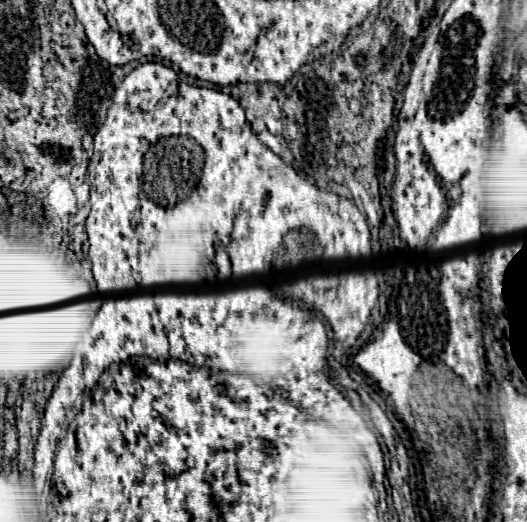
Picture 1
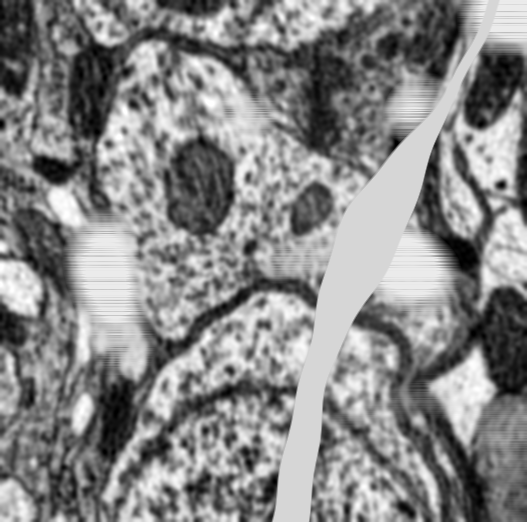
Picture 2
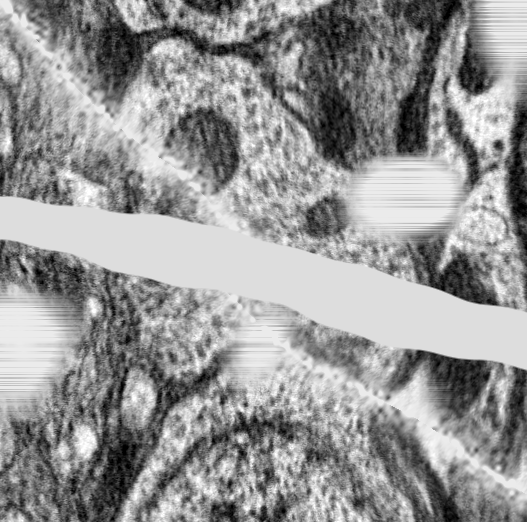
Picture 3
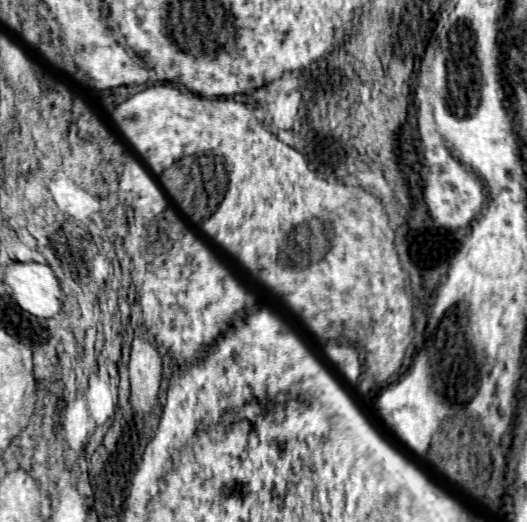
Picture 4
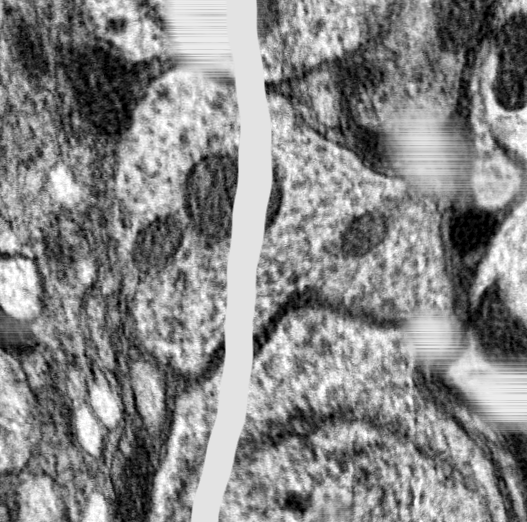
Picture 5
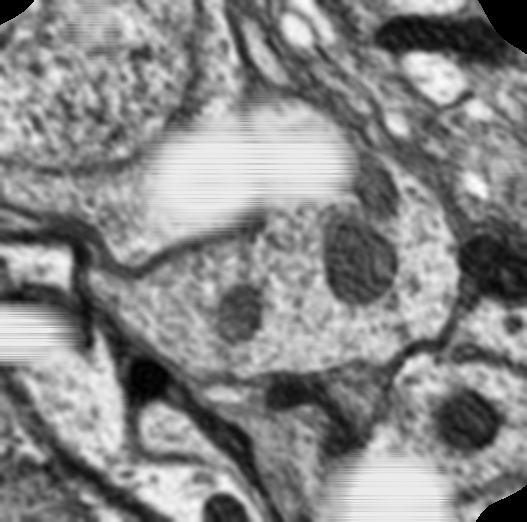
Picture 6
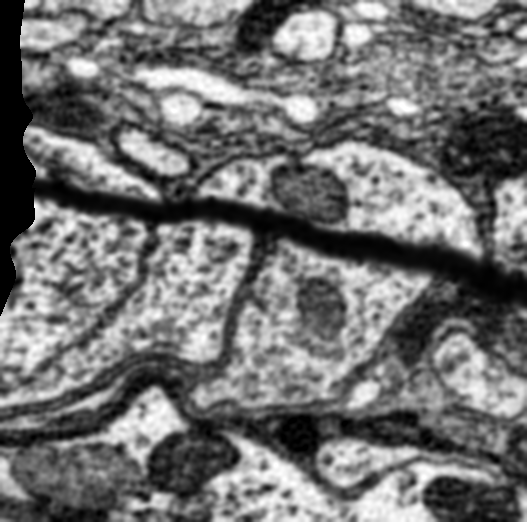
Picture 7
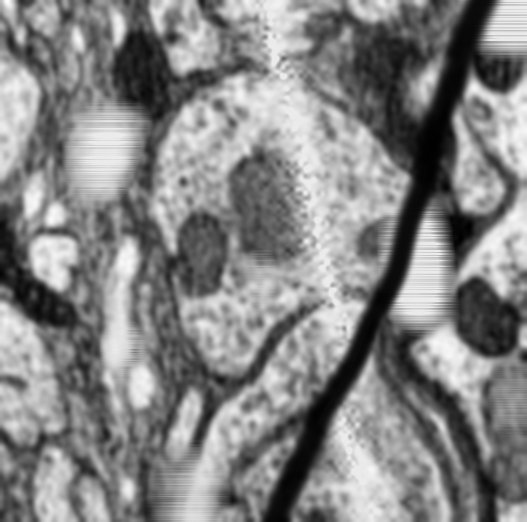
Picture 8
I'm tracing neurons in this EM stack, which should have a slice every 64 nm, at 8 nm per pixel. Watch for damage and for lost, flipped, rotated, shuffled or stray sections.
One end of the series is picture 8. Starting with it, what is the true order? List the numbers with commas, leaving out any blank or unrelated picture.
8, 7, 6, 5, 4, 3, 2, 1

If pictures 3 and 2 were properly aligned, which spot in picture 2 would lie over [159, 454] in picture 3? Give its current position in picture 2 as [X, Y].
[147, 422]

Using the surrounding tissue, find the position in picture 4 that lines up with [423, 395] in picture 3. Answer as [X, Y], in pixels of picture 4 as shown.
[428, 386]

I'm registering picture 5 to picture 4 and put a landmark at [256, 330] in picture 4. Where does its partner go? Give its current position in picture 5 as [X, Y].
[279, 343]

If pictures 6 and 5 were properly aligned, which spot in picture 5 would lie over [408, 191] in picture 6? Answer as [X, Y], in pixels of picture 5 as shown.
[127, 225]

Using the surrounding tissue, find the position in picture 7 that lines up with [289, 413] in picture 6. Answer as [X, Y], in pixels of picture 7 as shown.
[429, 353]

